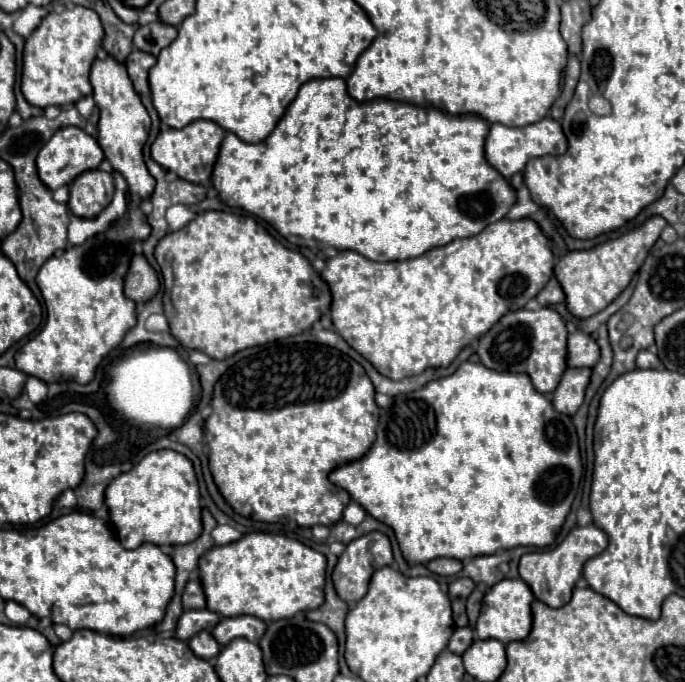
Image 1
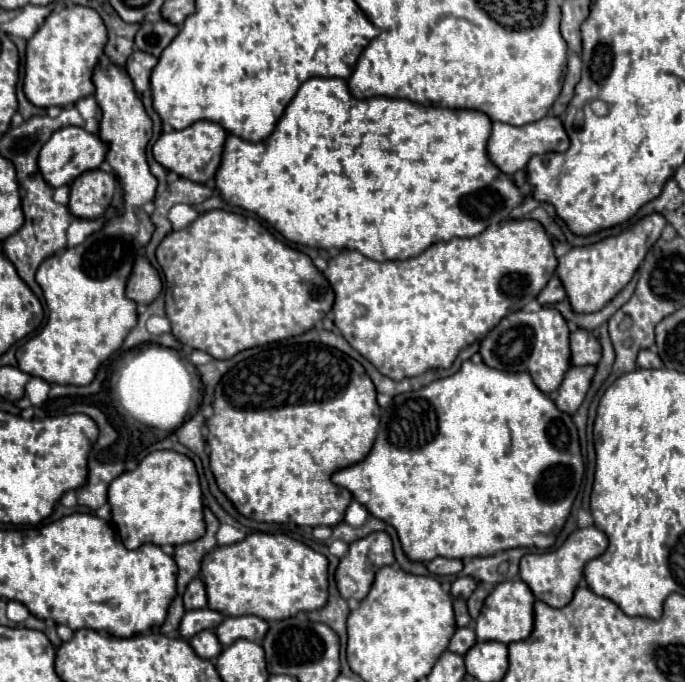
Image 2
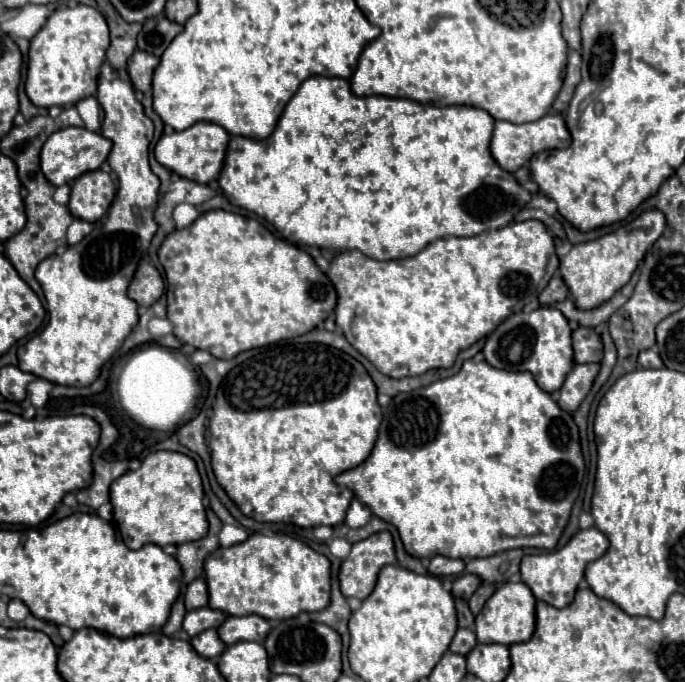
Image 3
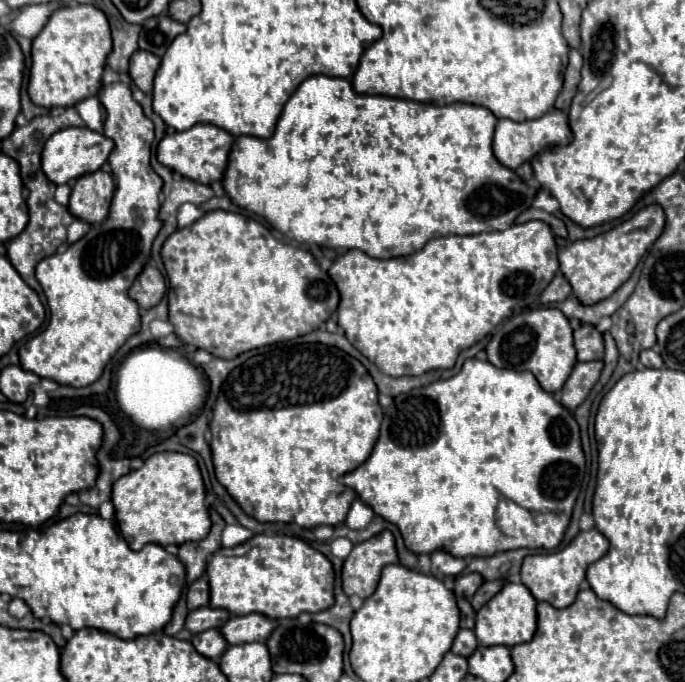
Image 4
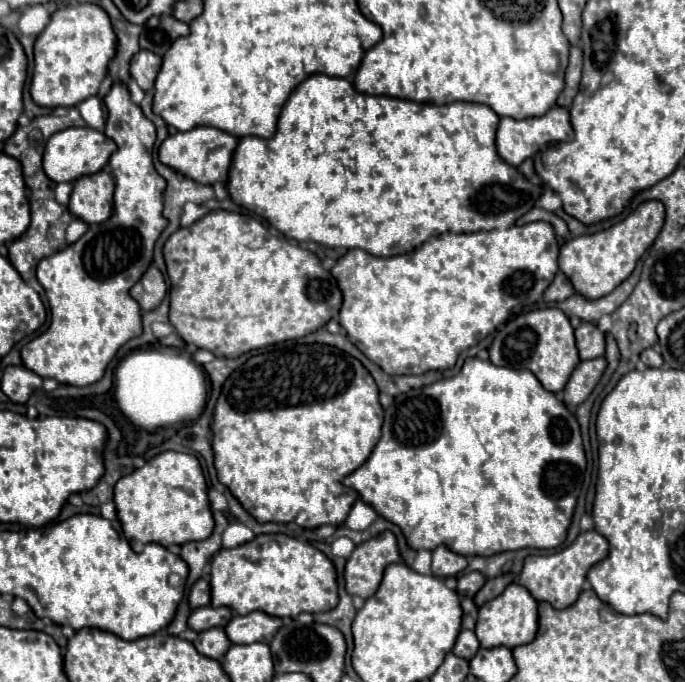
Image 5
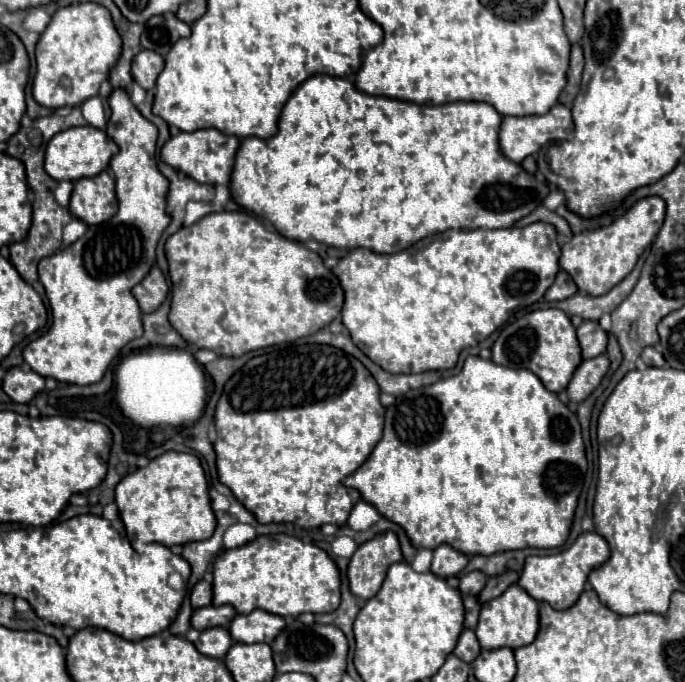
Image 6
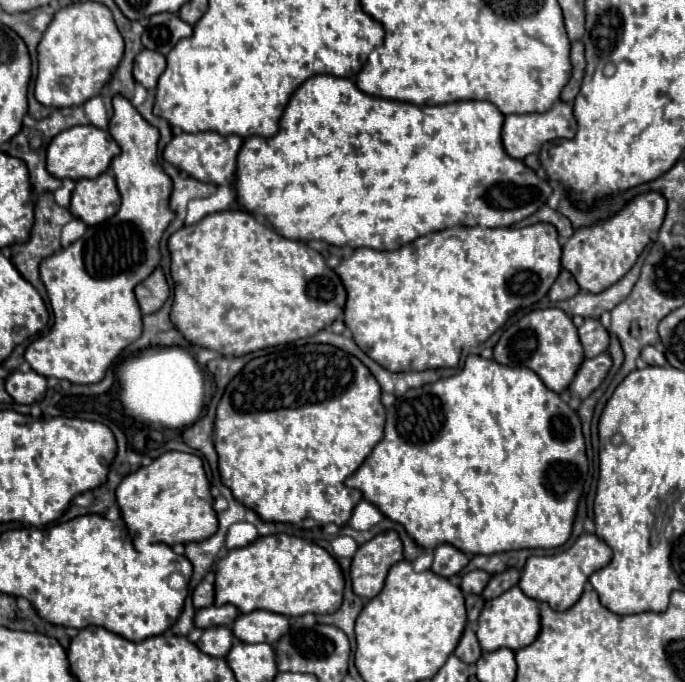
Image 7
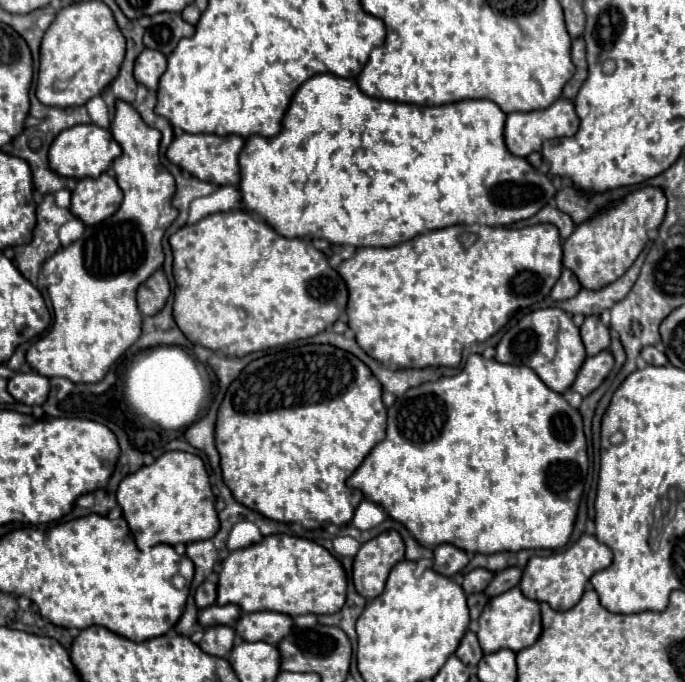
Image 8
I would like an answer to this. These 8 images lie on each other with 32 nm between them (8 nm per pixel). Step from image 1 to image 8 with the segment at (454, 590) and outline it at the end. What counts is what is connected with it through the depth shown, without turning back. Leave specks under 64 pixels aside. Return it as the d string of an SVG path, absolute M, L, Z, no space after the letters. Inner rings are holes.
M476 568L472 570L470 574L464 576L464 582L462 582L462 588L466 594L474 594L474 592L484 592L486 586L492 582L494 574L488 572L486 568Z

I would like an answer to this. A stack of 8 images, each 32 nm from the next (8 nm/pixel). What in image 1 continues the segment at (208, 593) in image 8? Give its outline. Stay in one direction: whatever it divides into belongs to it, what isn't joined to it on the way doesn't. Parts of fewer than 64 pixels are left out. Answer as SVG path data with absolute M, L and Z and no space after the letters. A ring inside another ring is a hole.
M196 574L186 584L186 590L182 594L182 604L184 604L184 610L196 610L196 608L206 606L206 596L204 596L204 590L202 590L202 582Z

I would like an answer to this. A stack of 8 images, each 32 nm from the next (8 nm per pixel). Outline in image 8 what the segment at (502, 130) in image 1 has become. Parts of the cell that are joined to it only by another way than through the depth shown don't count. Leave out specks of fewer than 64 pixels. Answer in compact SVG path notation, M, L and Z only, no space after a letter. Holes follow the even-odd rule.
M558 98L552 106L544 108L544 110L532 110L532 112L510 112L508 120L506 120L506 146L512 154L516 156L528 156L532 152L540 152L542 142L552 140L552 138L562 138L562 136L574 136L578 130L578 116L574 110L574 102L572 100L564 100Z

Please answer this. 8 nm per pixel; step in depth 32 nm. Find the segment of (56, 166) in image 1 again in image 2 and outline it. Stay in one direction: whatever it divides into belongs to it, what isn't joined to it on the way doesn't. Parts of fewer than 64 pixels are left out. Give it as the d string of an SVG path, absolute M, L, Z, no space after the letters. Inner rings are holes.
M68 126L68 128L60 128L56 130L50 140L42 146L40 156L38 156L38 166L40 172L44 176L44 180L54 186L60 188L64 184L70 184L76 176L84 174L86 170L96 170L100 168L100 164L104 162L108 152L108 144L100 140L100 136L86 132L84 128L76 128L76 126Z

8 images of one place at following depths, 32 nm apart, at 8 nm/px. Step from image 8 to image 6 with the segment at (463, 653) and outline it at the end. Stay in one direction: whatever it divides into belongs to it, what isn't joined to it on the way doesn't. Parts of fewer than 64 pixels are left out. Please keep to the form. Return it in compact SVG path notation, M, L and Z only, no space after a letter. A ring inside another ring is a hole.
M466 628L466 630L462 632L456 648L454 648L454 654L460 656L460 660L464 660L464 662L470 664L470 662L476 660L476 656L480 654L480 650L482 650L482 648L480 648L480 644L478 644L478 638L476 638L474 630Z

